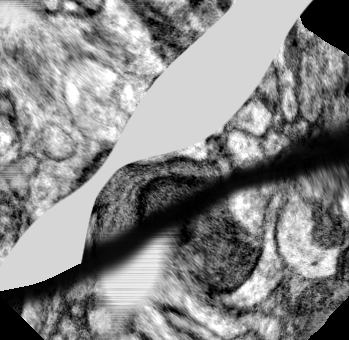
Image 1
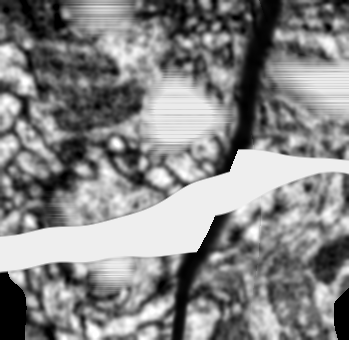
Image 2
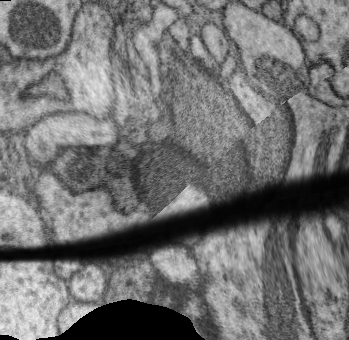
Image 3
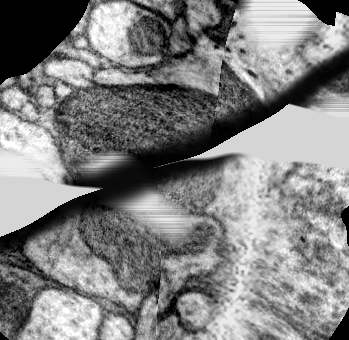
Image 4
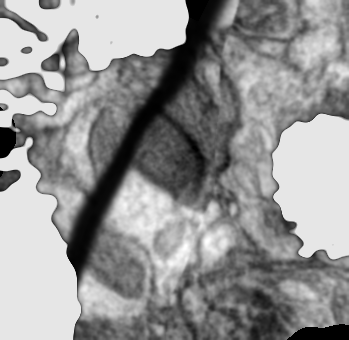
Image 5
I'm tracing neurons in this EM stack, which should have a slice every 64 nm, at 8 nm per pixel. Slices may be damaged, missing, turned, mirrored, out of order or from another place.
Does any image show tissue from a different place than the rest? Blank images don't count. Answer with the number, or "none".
2

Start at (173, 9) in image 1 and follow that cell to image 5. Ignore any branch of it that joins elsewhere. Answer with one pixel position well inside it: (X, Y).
(297, 289)

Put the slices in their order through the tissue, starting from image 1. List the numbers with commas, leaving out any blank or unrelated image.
1, 5, 3, 4

